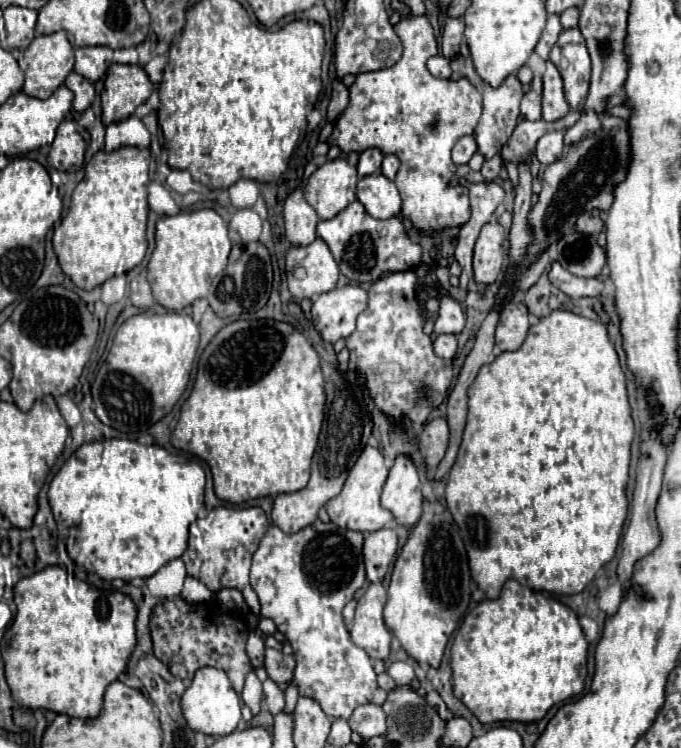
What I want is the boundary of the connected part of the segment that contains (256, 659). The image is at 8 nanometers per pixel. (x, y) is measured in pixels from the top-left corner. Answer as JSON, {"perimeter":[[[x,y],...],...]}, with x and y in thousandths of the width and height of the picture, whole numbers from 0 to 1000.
{"perimeter":[[[369,845],[366,848],[366,858],[363,858],[363,877],[369,882],[369,888],[374,893],[386,890],[386,874],[389,874],[389,858],[383,853],[380,845]]]}

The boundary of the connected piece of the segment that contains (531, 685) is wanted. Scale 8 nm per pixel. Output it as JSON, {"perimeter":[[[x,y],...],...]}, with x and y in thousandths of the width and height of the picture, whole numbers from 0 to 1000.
{"perimeter":[[[744,775],[736,797],[730,802],[703,805],[700,813],[680,826],[680,834],[668,848],[662,864],[665,928],[709,968],[789,965],[815,941],[856,925],[862,906],[862,864],[847,821],[836,810],[762,781],[759,775]]]}

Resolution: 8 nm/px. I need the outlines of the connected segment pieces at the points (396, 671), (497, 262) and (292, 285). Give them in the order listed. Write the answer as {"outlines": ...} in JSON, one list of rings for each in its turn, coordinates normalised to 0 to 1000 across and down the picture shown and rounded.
{"outlines":[[[[577,885],[571,893],[568,893],[571,904],[583,912],[583,914],[598,914],[609,906],[609,898],[604,893],[601,885]]],[[[718,297],[709,302],[703,321],[698,326],[695,361],[700,380],[724,380],[739,358],[739,324],[742,307],[730,297]]],[[[465,318],[454,329],[427,329],[421,337],[421,377],[430,398],[460,398],[495,382],[498,358],[483,329]]]]}

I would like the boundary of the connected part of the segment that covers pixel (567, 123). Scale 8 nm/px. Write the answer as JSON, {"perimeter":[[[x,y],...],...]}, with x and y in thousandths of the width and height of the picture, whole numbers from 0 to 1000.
{"perimeter":[[[841,147],[836,150],[830,158],[818,160],[818,163],[800,163],[800,160],[791,160],[791,163],[777,163],[777,160],[765,160],[753,176],[753,182],[744,187],[744,193],[739,195],[736,201],[736,214],[739,217],[756,217],[756,219],[765,219],[765,214],[777,214],[777,209],[783,206],[786,201],[786,193],[789,187],[800,179],[800,176],[809,176],[809,174],[824,174],[830,176],[833,171],[838,171],[847,158],[850,158],[853,147]]]}

